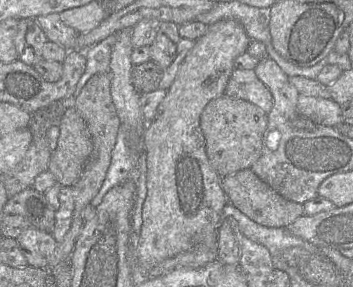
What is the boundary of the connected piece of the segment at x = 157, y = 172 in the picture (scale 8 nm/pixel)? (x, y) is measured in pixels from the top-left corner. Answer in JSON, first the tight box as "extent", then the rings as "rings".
{"extent":[137,19,251,265],"rings":[[[226,19],[210,26],[183,60],[178,73],[158,105],[155,116],[146,124],[143,132],[143,148],[146,155],[147,194],[142,207],[142,225],[137,246],[141,265],[157,265],[178,253],[191,248],[206,234],[217,231],[223,219],[223,208],[228,203],[221,185],[221,177],[209,163],[205,138],[200,128],[200,116],[205,106],[224,94],[226,85],[235,69],[235,59],[245,53],[251,42],[243,25]]]}

